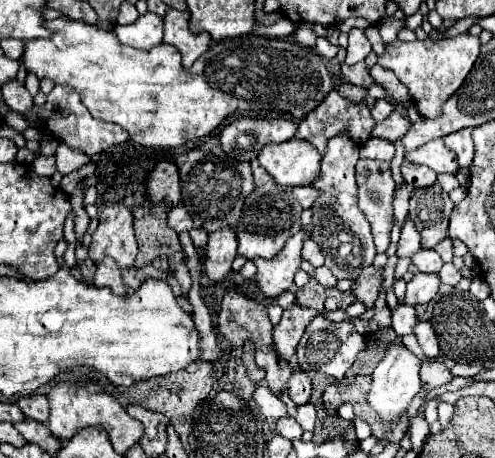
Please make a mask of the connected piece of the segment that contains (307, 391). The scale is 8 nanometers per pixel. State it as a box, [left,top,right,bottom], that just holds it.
[288,373,312,405]

